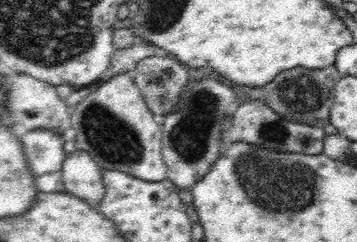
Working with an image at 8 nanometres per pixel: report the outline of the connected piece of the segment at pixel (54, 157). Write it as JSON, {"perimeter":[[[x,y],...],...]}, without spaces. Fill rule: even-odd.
{"perimeter":[[[36,128],[21,137],[36,175],[48,174],[62,168],[66,154],[64,142],[69,135],[70,133],[63,133],[58,128]]]}

